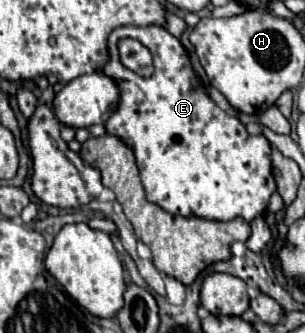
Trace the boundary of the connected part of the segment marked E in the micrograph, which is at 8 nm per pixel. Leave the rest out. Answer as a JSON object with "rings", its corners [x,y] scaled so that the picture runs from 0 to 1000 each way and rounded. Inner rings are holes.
{"rings":[[[407,75],[374,87],[374,99],[361,99],[354,135],[361,135],[361,183],[334,201],[334,213],[387,243],[393,309],[380,339],[348,363],[348,387],[361,405],[393,411],[439,453],[485,604],[525,616],[538,634],[564,646],[603,646],[603,652],[643,646],[702,664],[754,664],[767,652],[833,664],[839,652],[859,652],[872,640],[885,586],[905,574],[905,550],[892,532],[892,483],[885,483],[892,459],[885,423],[866,405],[826,411],[787,357],[741,345],[675,285],[669,255],[656,249],[649,225],[623,195],[610,147],[544,87],[518,87],[511,75],[492,81]],[[413,111],[459,123],[498,159],[505,219],[492,231],[459,231],[393,189],[387,123]]]}

